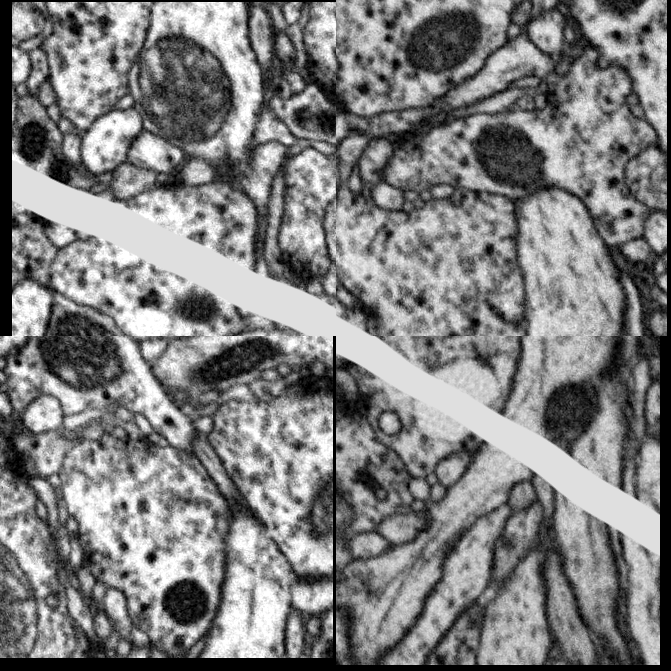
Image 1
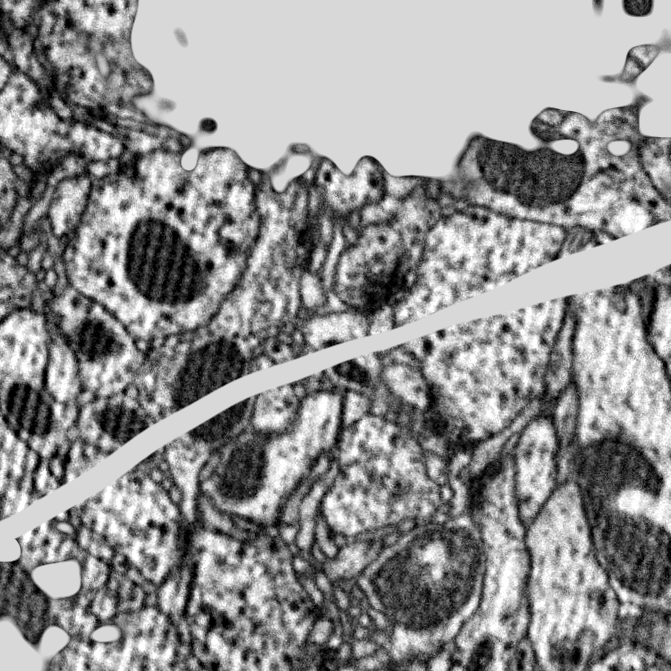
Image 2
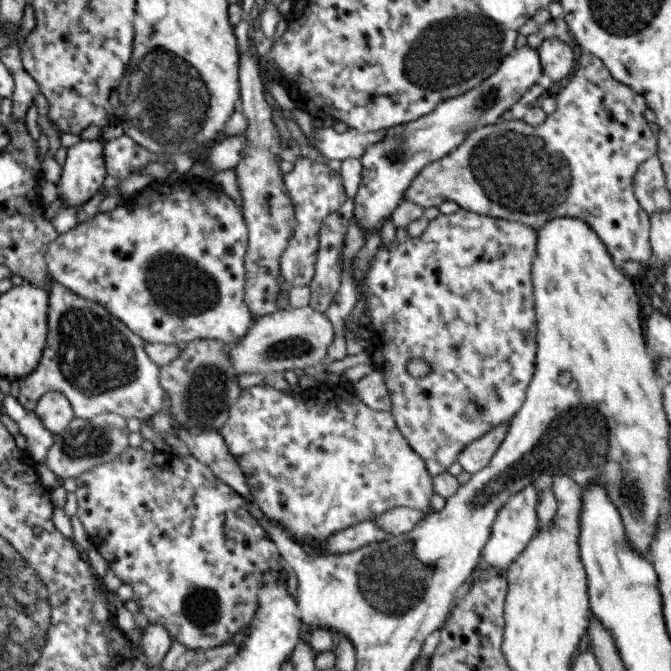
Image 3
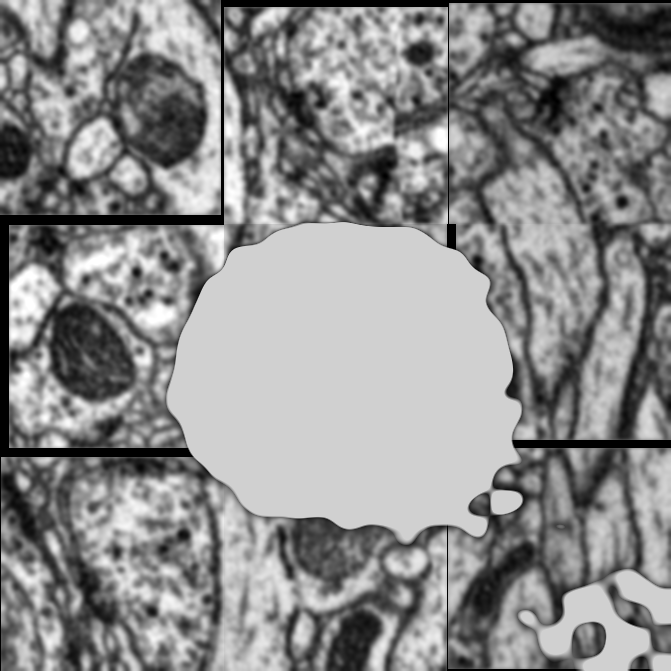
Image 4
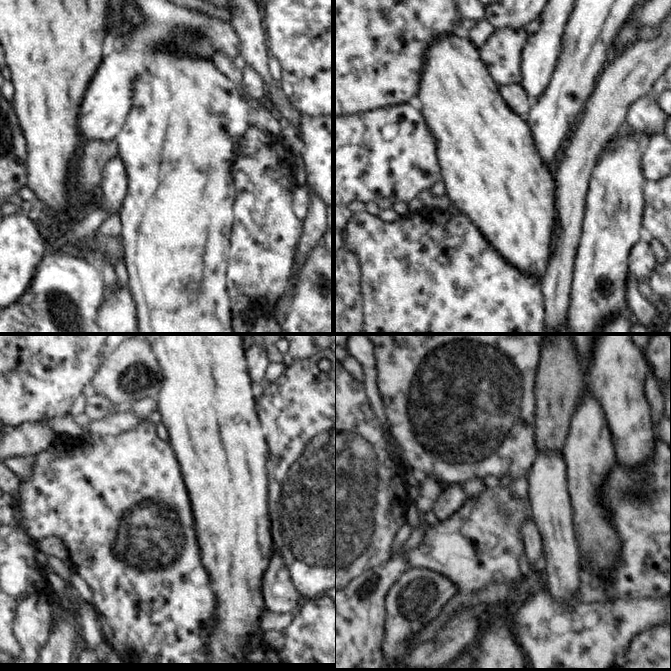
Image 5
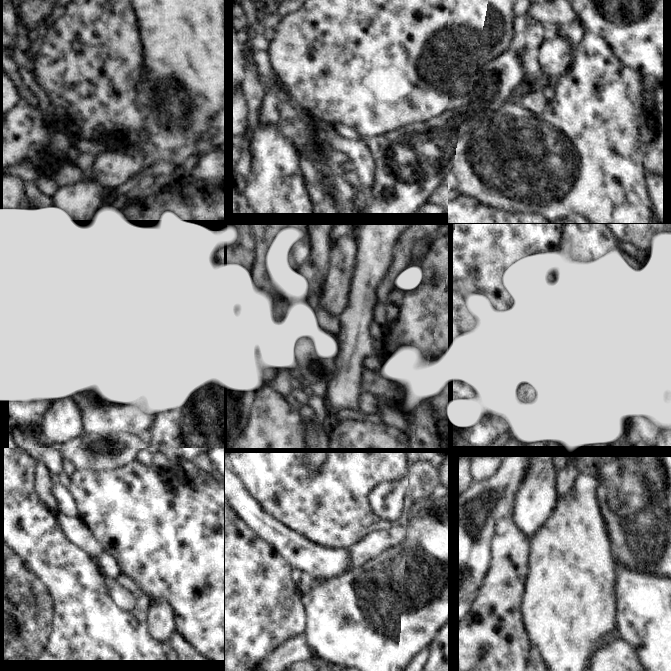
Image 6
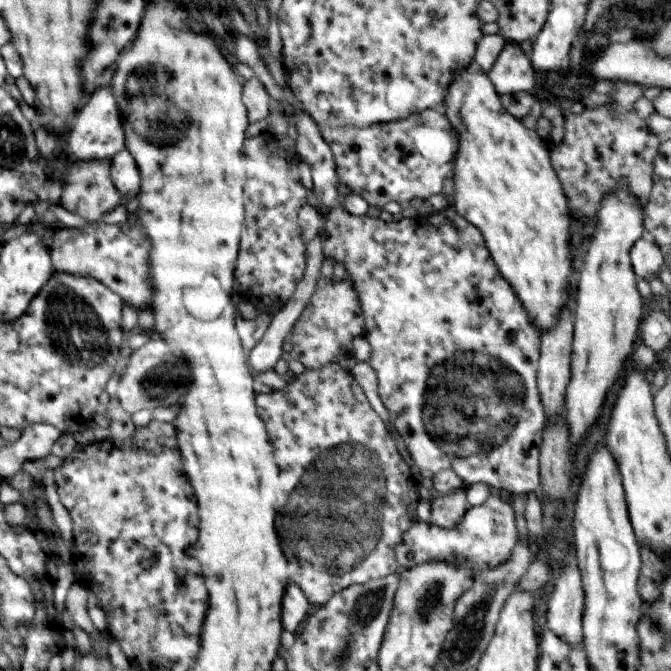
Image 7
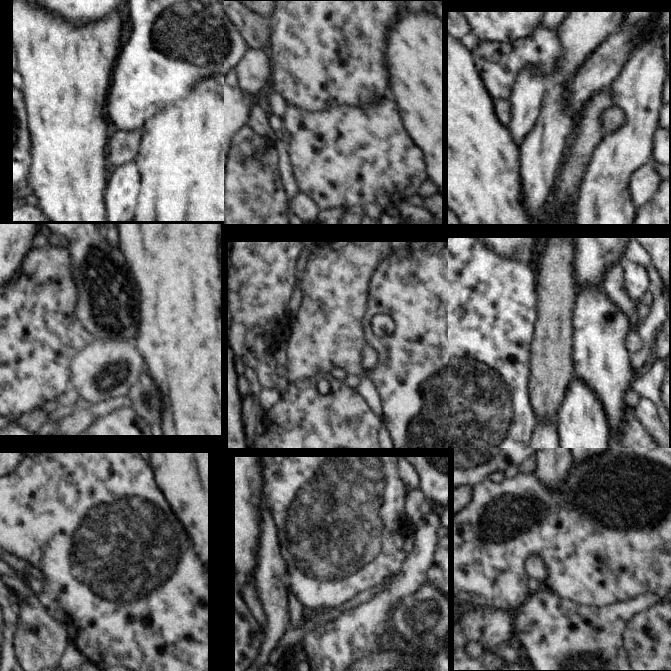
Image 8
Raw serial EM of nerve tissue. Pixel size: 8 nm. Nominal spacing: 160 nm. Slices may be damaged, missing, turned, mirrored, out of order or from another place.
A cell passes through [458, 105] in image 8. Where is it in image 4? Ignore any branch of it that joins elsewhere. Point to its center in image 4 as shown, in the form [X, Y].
[553, 240]

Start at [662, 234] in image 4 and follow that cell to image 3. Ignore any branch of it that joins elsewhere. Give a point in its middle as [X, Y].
[667, 234]

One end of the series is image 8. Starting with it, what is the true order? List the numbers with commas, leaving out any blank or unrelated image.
8, 5, 7, 4, 1, 3, 6, 2

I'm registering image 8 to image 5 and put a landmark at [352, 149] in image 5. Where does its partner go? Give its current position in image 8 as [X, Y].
[346, 154]

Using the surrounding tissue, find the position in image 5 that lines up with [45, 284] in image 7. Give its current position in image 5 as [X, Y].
[40, 280]

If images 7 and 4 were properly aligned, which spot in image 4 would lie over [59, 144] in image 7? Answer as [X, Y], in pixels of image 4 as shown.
[57, 149]

